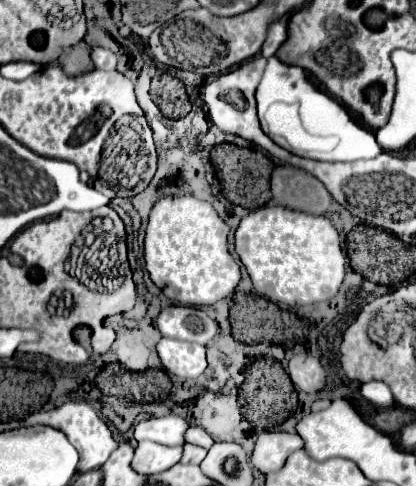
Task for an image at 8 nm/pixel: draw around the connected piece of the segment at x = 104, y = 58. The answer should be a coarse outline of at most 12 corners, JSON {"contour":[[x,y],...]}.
{"contour":[[92,47],[91,59],[100,69],[114,69],[116,55],[104,47]]}

